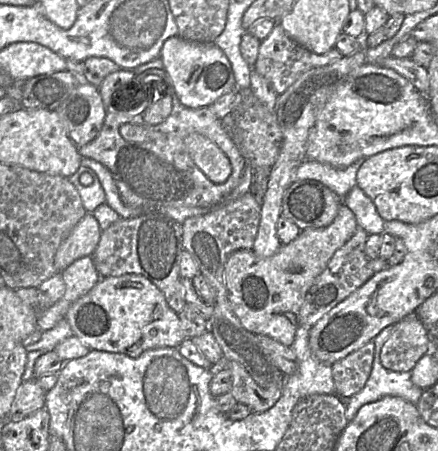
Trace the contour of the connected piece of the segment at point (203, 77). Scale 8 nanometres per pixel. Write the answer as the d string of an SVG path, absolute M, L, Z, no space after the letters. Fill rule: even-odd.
M171 36L164 42L160 57L180 102L186 107L208 107L222 95L238 89L235 88L229 59L214 43L193 42L180 36Z

